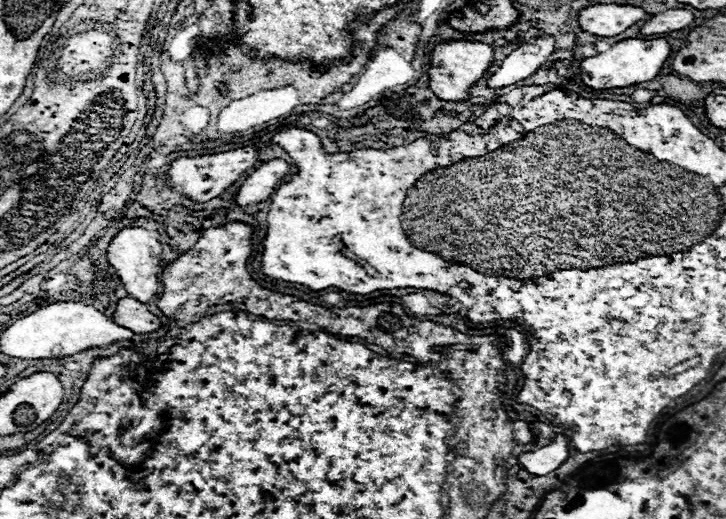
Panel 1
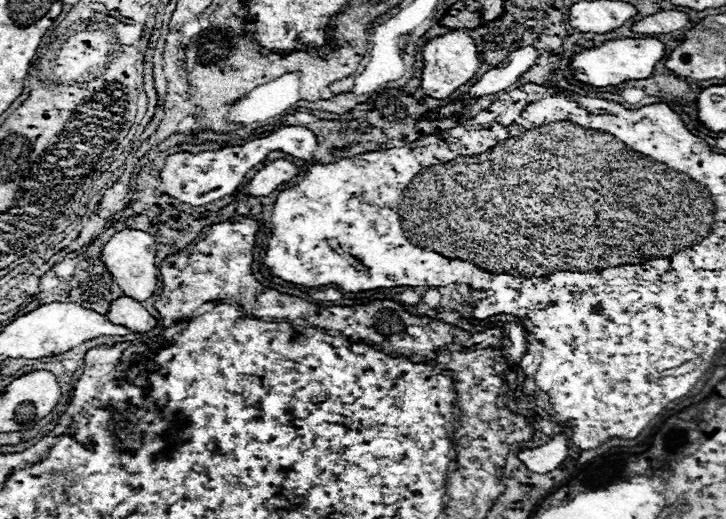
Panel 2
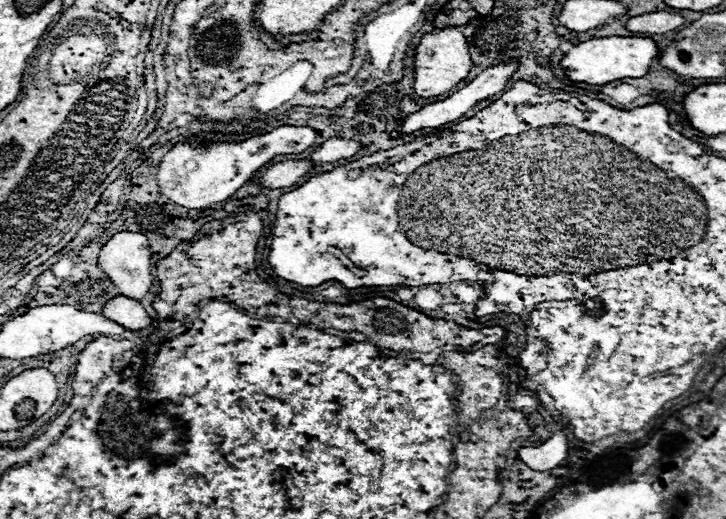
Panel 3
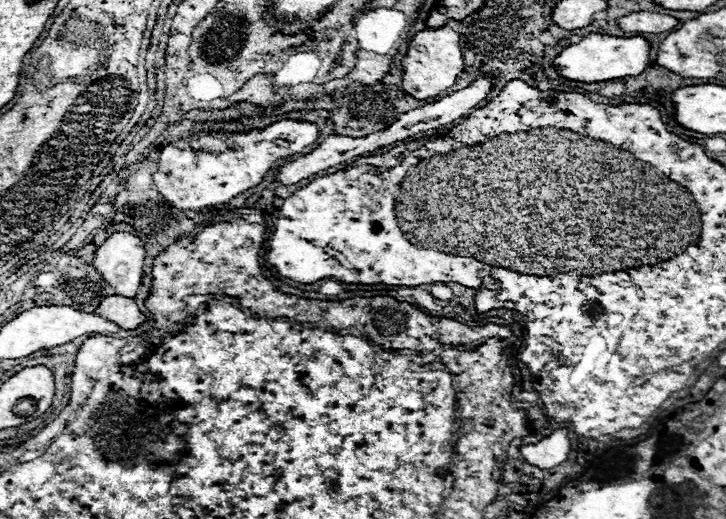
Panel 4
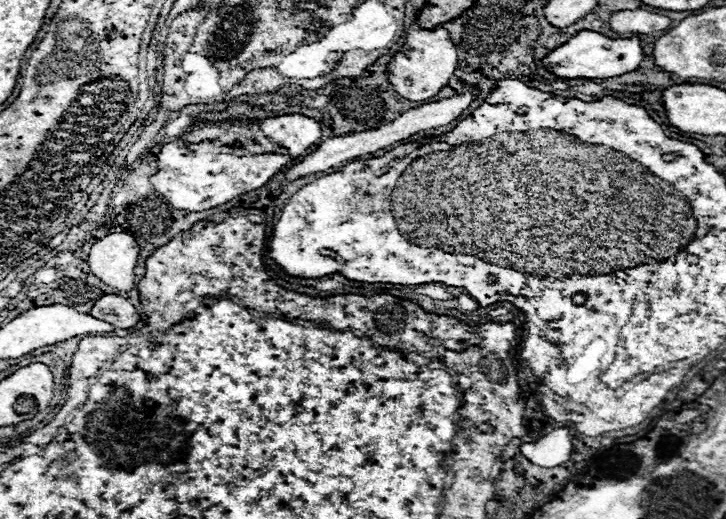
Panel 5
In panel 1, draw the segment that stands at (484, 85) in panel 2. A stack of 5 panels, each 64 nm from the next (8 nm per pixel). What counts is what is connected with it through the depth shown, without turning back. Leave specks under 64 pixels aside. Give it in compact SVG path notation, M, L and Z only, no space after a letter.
M550 36L534 38L528 44L522 44L510 56L504 58L504 62L498 66L498 70L492 76L488 76L486 86L498 90L532 76L548 60L552 50L554 50L554 38Z

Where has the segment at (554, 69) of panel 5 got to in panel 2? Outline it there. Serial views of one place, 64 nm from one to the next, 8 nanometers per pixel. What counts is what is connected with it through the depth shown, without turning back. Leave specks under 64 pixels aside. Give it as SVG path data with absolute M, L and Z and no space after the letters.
M616 38L606 40L602 46L584 48L570 60L572 76L590 86L616 86L626 80L648 78L658 60L664 58L664 44L656 38Z

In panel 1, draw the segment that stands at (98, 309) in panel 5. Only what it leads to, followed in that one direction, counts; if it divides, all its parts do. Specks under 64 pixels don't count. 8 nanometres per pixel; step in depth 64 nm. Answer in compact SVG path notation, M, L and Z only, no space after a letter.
M130 296L118 300L112 318L116 318L116 324L132 330L134 334L148 334L160 328L158 316L154 316L146 304Z

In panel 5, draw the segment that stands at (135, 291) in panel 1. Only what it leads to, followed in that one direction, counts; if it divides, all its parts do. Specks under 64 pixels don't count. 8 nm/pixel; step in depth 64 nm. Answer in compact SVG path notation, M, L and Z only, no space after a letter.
M112 232L100 238L88 254L90 272L118 292L128 292L134 286L134 268L138 260L138 244L126 232Z

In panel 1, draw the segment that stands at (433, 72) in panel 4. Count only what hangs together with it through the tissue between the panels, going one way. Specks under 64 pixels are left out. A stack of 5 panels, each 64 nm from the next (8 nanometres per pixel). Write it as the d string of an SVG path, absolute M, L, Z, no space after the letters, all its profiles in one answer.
M444 40L438 42L430 54L428 68L428 88L440 100L462 100L468 88L482 78L488 64L492 62L492 48L488 44L470 42L470 40Z

